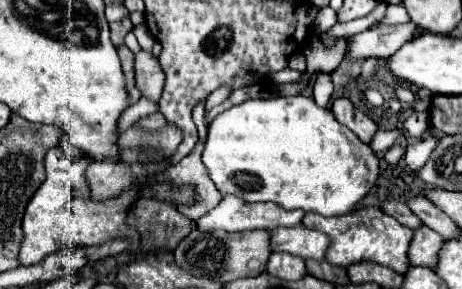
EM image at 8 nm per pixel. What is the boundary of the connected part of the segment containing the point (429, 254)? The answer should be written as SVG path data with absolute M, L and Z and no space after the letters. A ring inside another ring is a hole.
M420 226L414 230L414 242L410 244L410 264L412 266L428 266L438 268L438 252L444 246L444 238L430 230L428 226Z

